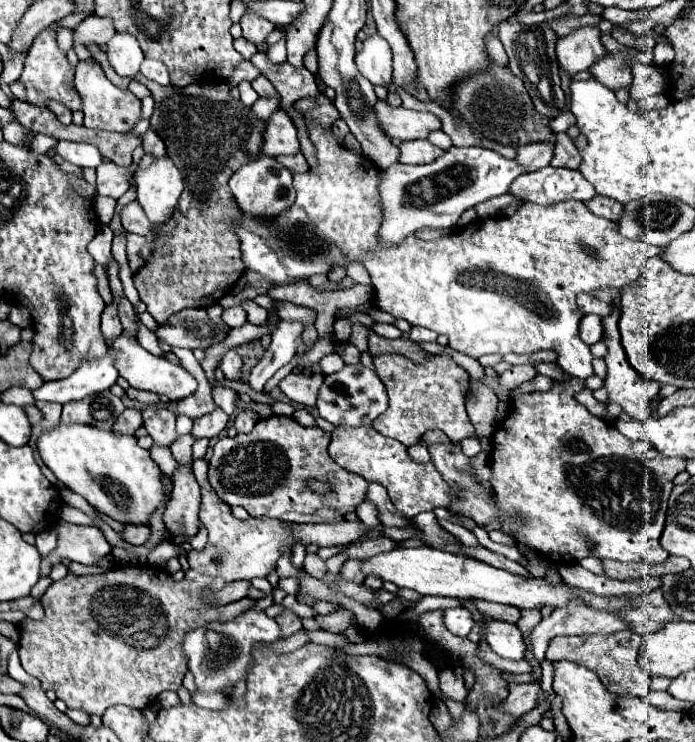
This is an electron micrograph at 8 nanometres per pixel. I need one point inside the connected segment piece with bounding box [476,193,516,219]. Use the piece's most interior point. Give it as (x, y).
(486, 209)

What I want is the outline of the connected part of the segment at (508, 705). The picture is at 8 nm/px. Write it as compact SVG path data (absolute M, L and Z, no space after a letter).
M508 683L508 689L510 695L504 703L504 713L522 717L536 707L536 697L540 695L540 687L536 683Z

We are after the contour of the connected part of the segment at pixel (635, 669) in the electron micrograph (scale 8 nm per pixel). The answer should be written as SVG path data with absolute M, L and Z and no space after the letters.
M616 633L616 635L574 635L574 637L554 637L546 651L546 659L550 661L572 661L592 669L604 687L618 697L642 697L650 691L650 677L638 665L638 647L642 645L642 635L632 633Z

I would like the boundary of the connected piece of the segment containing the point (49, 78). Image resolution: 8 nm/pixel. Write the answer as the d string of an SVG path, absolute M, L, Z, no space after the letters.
M44 29L42 33L36 35L36 39L34 39L34 43L32 43L28 55L26 55L24 71L20 75L20 81L26 87L26 101L30 105L46 109L50 101L58 101L58 103L66 105L70 111L82 109L80 95L74 87L74 67L68 63L66 53L56 43L56 33L50 31L50 29Z

